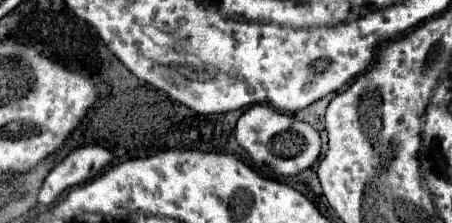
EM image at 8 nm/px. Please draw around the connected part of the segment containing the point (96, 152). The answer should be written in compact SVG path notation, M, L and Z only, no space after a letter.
M87 145L71 151L61 163L57 163L51 173L45 177L43 187L39 191L39 203L51 205L57 201L57 197L69 189L75 187L95 175L99 175L109 161L113 159L113 153L99 145Z

